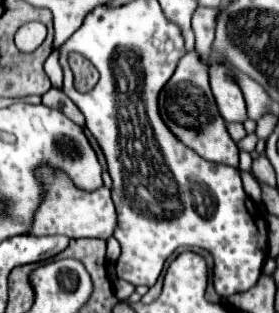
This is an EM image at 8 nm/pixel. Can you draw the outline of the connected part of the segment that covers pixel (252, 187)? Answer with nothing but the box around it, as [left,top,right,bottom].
[240,171,261,202]

